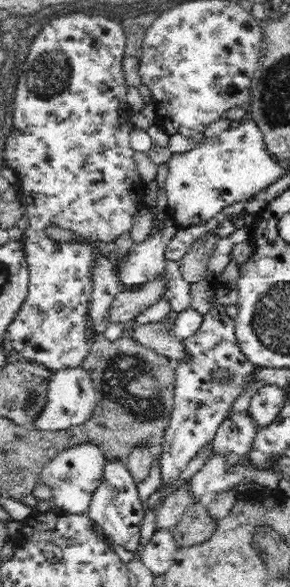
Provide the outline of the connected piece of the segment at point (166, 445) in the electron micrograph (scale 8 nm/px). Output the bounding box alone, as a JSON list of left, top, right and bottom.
[160,301,260,483]

